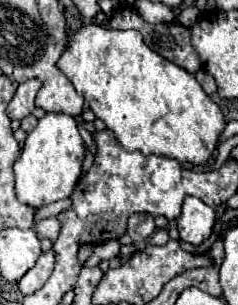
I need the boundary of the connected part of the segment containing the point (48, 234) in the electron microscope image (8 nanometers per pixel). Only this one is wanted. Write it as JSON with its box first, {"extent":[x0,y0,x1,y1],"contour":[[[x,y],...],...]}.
{"extent":[35,218,59,242],"contour":[[[47,218],[47,220],[39,220],[35,224],[35,232],[39,238],[49,238],[51,242],[57,240],[59,236],[59,220],[57,218]]]}

